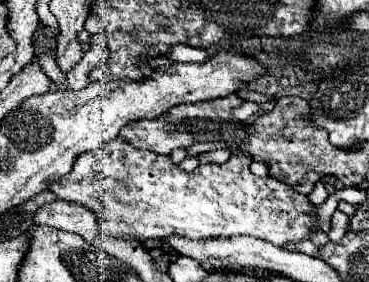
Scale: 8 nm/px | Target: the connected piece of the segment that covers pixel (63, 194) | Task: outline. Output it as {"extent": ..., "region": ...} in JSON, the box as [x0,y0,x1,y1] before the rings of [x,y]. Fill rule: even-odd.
{"extent":[49,137,319,247],"region":[[[119,137],[109,145],[103,145],[97,151],[83,153],[73,169],[49,183],[49,191],[55,193],[59,199],[73,201],[85,205],[97,215],[99,233],[115,239],[137,239],[147,241],[147,231],[153,231],[155,237],[159,235],[181,235],[189,239],[209,239],[209,237],[231,237],[231,235],[253,235],[265,239],[277,247],[285,241],[301,241],[309,239],[309,229],[319,227],[317,217],[313,215],[315,207],[309,203],[305,195],[295,193],[289,185],[273,179],[273,177],[255,177],[249,171],[249,157],[243,153],[231,155],[231,159],[223,165],[209,163],[199,165],[195,171],[187,173],[167,155],[159,155],[145,149],[133,149],[133,145],[121,141]]]}

